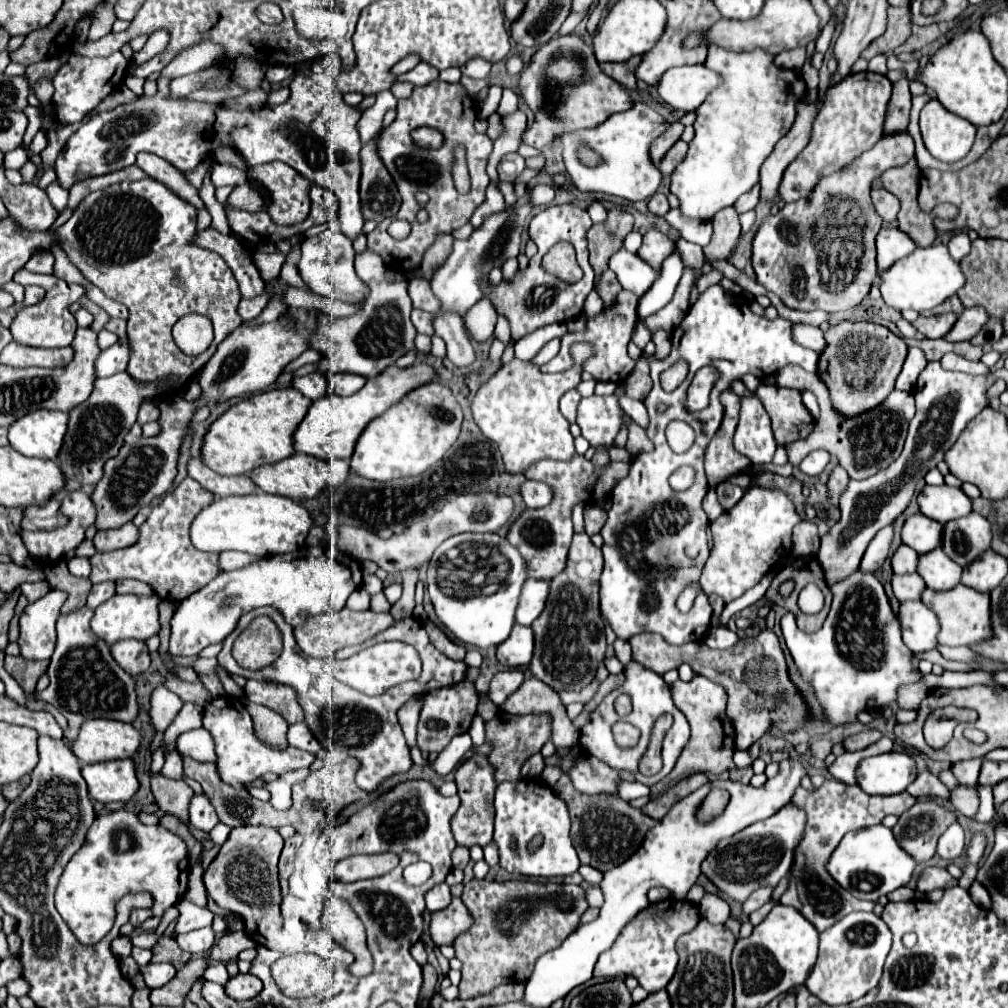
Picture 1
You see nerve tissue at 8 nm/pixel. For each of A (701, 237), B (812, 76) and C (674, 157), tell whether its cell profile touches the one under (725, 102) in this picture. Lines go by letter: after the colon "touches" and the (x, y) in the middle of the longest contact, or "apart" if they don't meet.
A: touches (692, 217)
B: touches (803, 79)
C: touches (681, 160)

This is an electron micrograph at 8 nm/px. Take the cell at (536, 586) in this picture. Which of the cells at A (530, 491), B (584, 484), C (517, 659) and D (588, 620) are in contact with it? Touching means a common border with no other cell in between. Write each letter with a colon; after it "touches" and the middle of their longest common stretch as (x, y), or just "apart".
A: apart
B: touches (538, 579)
C: touches (521, 624)
D: touches (543, 606)

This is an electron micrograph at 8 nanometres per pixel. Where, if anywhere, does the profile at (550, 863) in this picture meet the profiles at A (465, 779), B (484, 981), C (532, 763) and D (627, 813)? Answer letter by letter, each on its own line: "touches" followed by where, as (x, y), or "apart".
A: touches (494, 811)
B: touches (530, 879)
C: touches (529, 778)
D: touches (570, 823)

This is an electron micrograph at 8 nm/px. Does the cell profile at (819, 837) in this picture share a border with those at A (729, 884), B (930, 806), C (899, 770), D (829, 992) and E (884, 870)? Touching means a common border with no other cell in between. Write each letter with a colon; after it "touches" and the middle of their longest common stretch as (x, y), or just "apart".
A: touches (803, 832)
B: touches (908, 809)
C: touches (878, 794)
D: touches (843, 917)
E: touches (835, 879)

